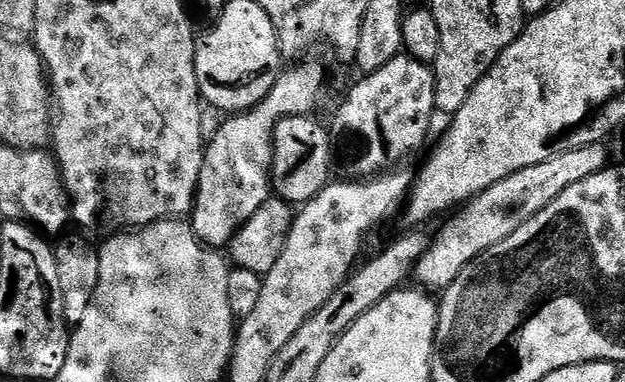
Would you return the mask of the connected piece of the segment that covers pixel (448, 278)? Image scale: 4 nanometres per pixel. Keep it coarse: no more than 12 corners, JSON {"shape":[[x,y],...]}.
{"shape":[[604,144],[561,150],[476,196],[413,278],[449,287],[469,263],[607,170]]}

